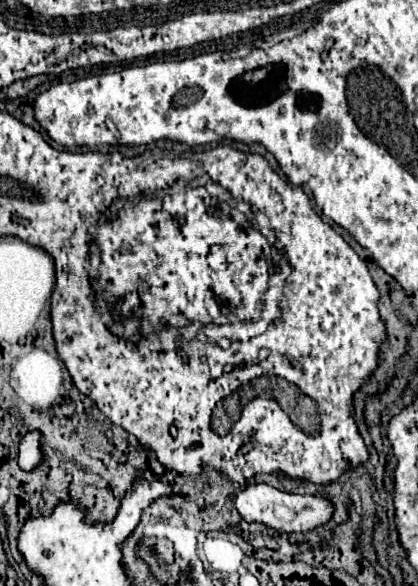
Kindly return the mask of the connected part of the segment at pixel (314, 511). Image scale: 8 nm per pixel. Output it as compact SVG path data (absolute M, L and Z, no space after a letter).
M252 485L234 495L234 507L242 515L244 521L252 523L264 523L278 531L310 531L316 529L332 517L332 503L328 499L316 497L316 495L294 495L294 493L282 493L270 485Z

